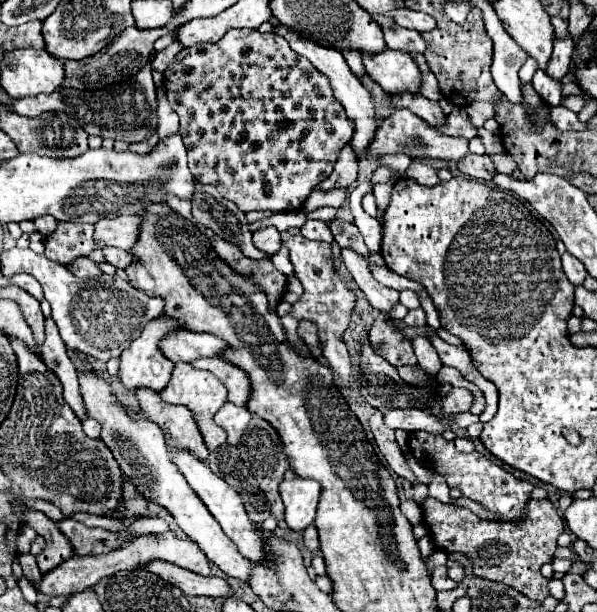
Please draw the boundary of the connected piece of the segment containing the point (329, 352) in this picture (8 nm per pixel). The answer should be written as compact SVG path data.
M285 233L285 243L289 247L289 257L291 257L291 263L295 267L295 277L301 281L303 285L303 295L301 299L293 305L291 313L285 315L281 319L283 323L283 329L285 329L285 339L289 343L289 347L297 349L297 353L304 357L311 357L307 345L303 342L303 339L297 335L297 323L301 319L309 319L313 323L317 323L319 327L319 335L321 335L321 341L323 341L323 355L325 359L329 361L329 367L333 373L339 375L341 383L339 383L339 393L349 399L353 389L351 389L351 359L349 359L349 353L347 353L347 347L341 339L343 331L347 329L349 325L349 317L351 317L351 311L355 307L355 295L353 291L337 277L335 269L333 269L333 261L331 261L331 243L321 243L321 241L309 241L307 237L303 235L287 235Z

